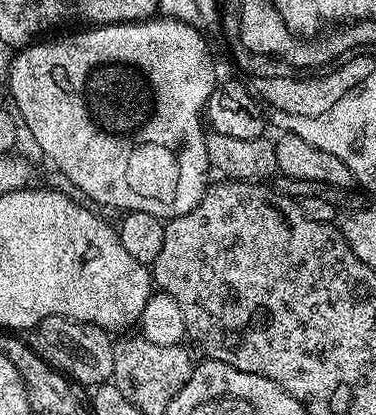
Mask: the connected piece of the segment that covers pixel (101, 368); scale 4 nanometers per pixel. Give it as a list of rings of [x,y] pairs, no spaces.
[[[44,317],[35,326],[36,333],[37,354],[78,386],[96,387],[106,384],[112,378],[114,338],[106,330],[82,321],[73,321],[70,317]]]

